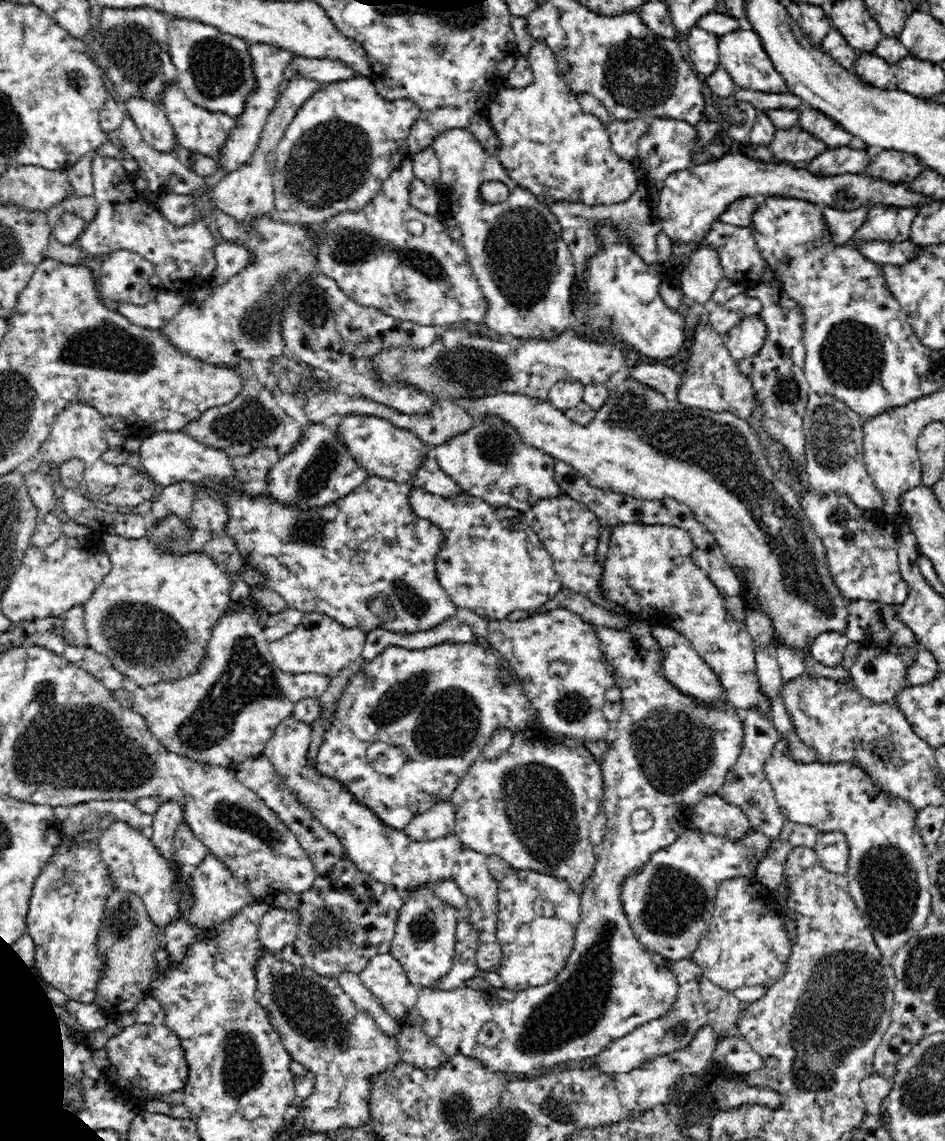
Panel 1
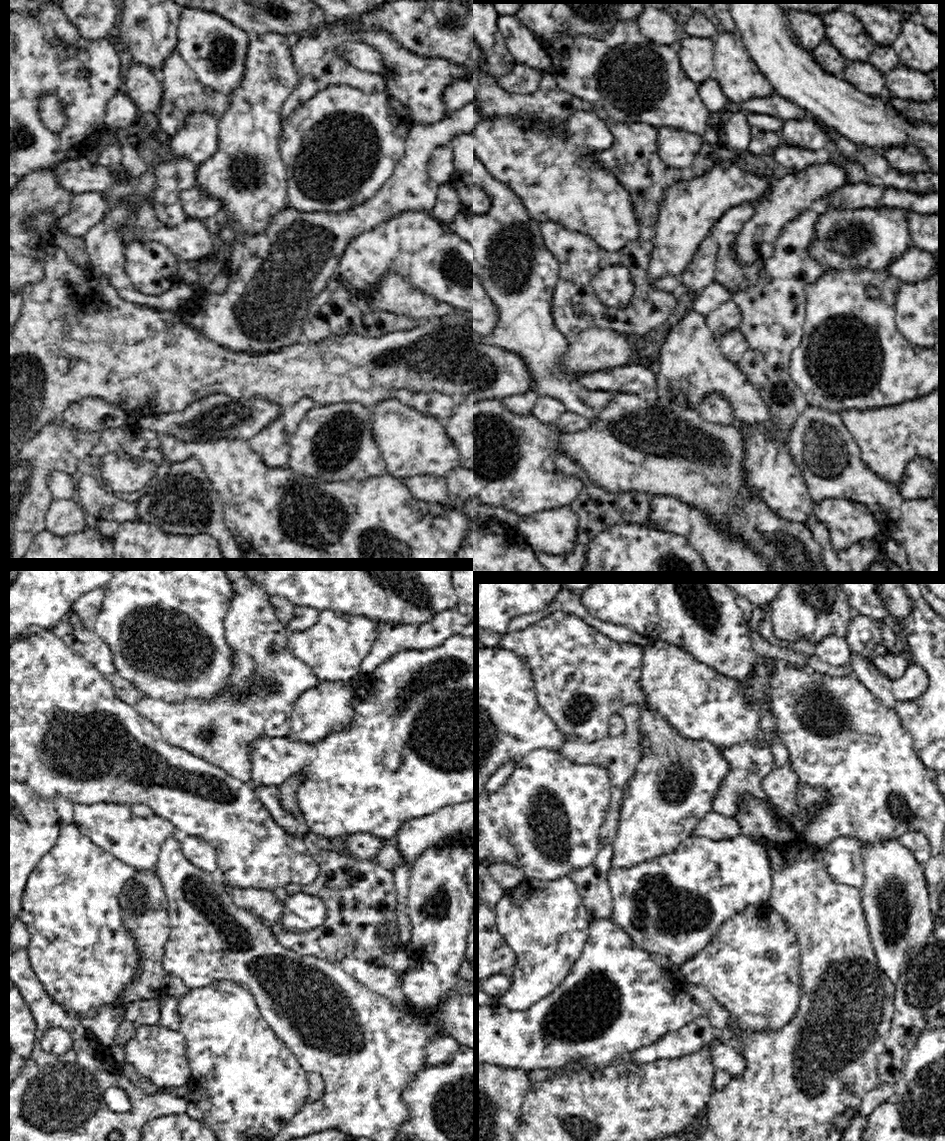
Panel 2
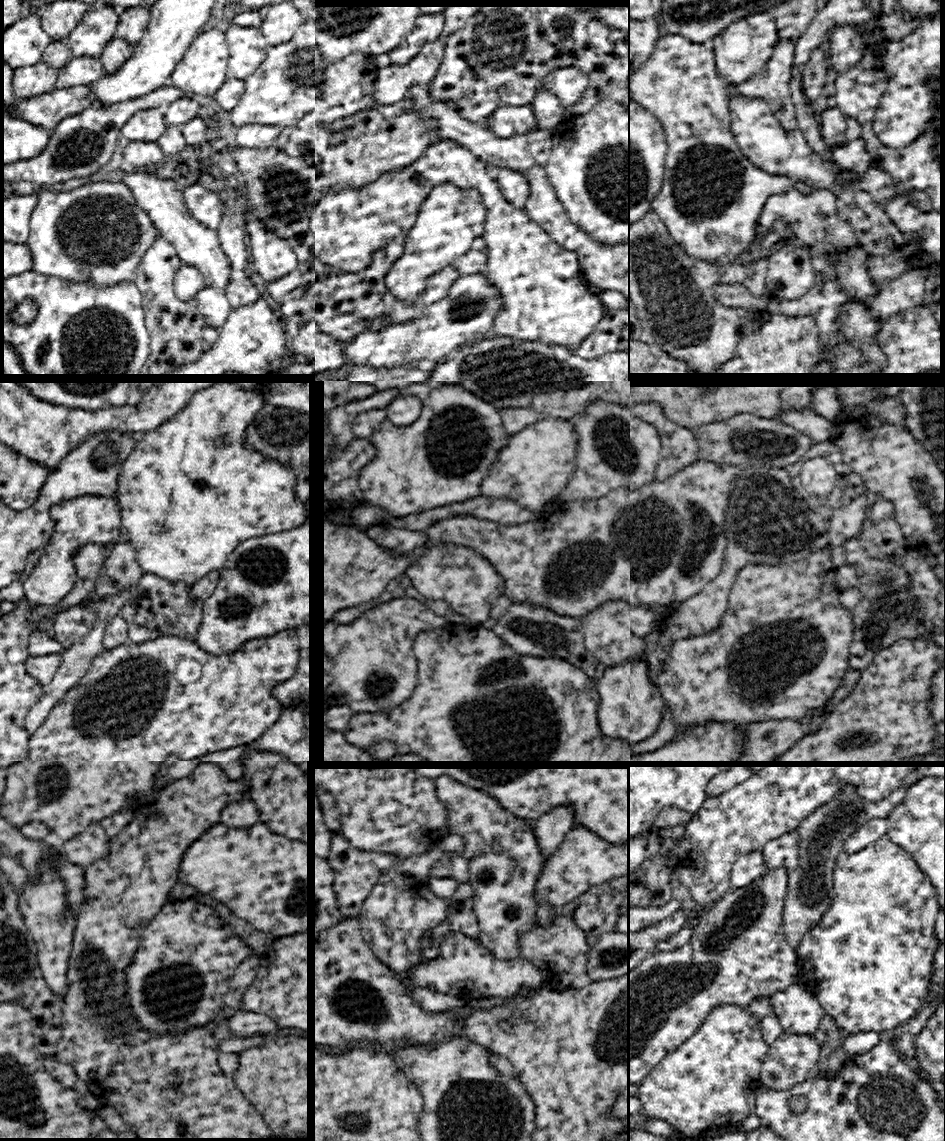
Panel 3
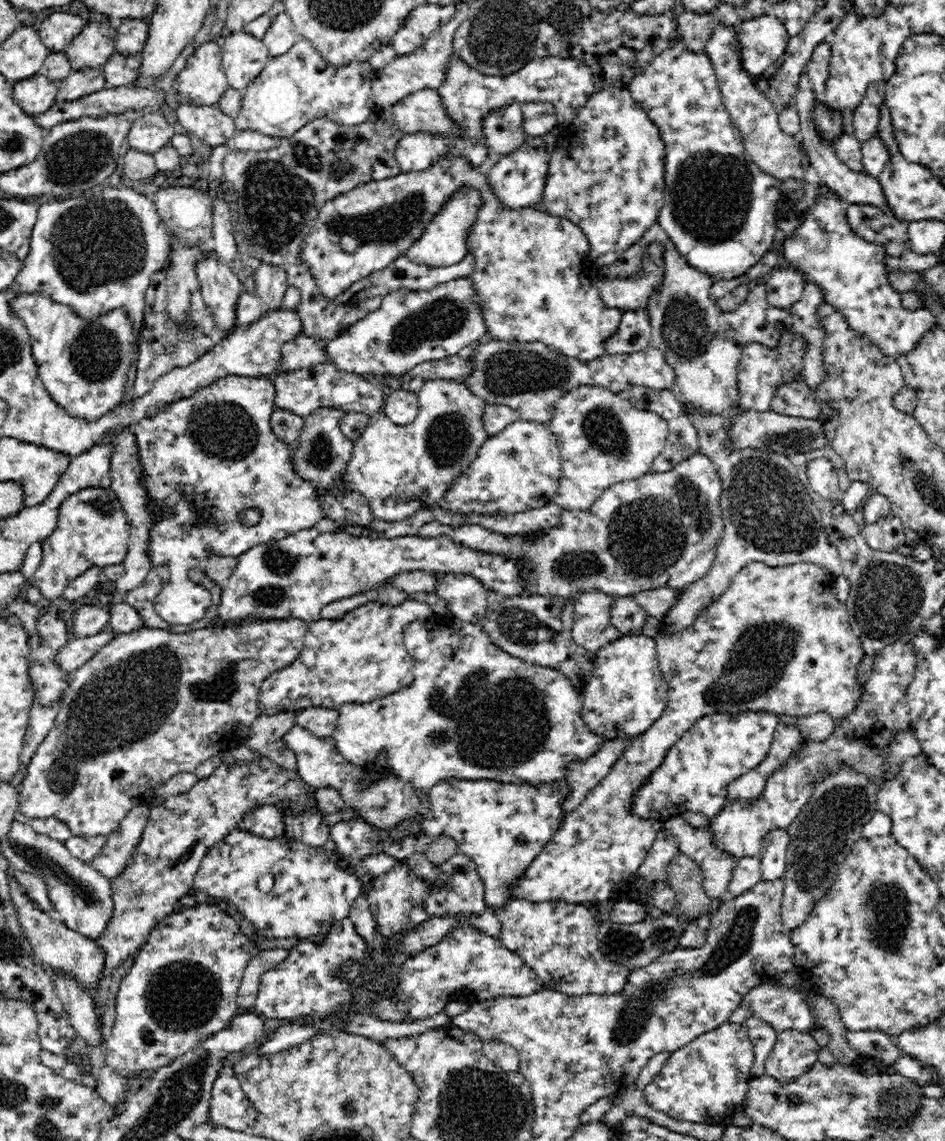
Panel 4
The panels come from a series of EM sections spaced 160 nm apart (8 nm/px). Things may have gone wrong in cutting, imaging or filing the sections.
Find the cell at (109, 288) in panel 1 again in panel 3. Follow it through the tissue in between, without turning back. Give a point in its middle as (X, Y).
(788, 272)

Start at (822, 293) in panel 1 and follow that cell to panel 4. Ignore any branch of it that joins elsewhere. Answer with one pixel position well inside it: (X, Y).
(83, 364)

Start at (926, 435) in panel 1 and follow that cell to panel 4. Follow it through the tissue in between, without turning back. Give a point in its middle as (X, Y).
(35, 469)

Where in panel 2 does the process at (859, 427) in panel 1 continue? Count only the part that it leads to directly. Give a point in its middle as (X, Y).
(831, 461)

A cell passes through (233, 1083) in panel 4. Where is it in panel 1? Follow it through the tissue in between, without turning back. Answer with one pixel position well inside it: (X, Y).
(818, 1029)

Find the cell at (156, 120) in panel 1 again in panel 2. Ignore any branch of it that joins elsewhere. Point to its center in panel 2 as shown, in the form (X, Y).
(146, 91)

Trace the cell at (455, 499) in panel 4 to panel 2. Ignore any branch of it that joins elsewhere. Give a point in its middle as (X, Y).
(412, 443)

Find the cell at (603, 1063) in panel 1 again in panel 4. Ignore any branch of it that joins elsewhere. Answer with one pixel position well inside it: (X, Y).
(165, 1125)

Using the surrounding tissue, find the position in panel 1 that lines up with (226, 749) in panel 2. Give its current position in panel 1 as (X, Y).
(217, 750)

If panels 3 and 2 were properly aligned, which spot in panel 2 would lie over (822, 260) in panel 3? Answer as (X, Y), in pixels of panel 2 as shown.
(126, 254)

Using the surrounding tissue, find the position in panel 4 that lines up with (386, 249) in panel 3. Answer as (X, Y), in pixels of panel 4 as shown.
(388, 242)

